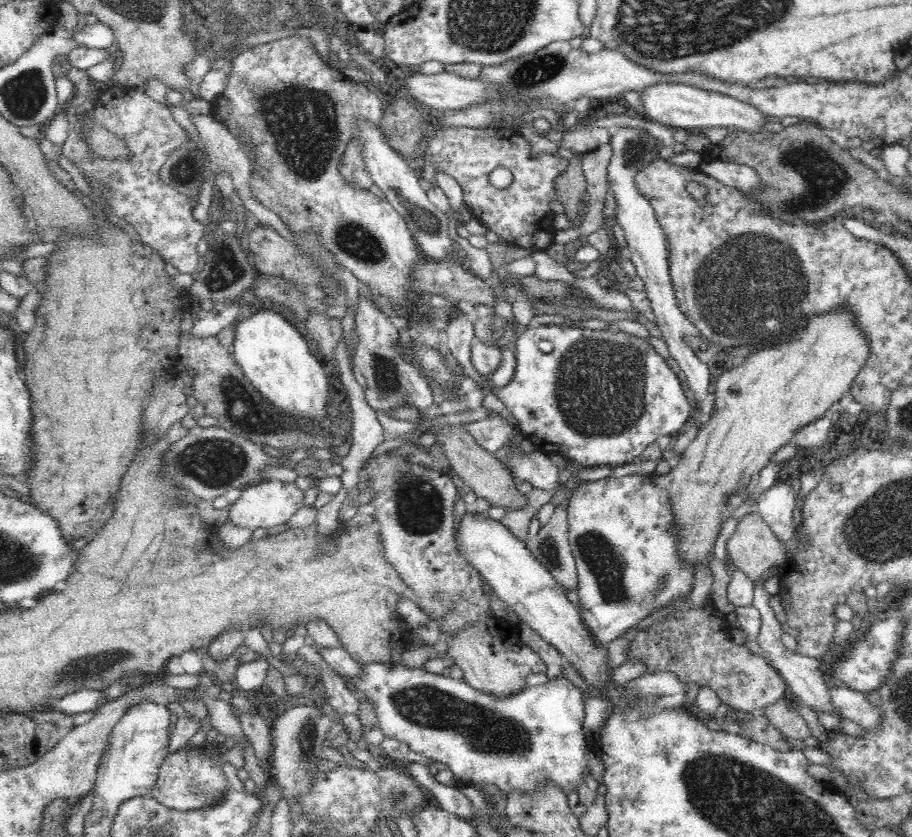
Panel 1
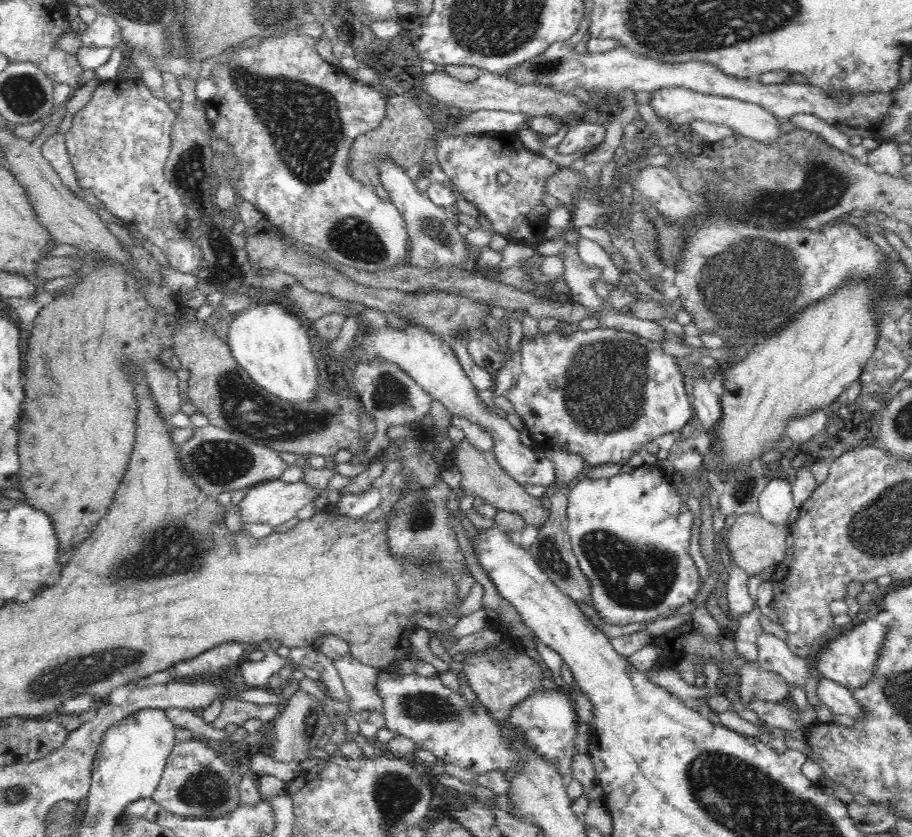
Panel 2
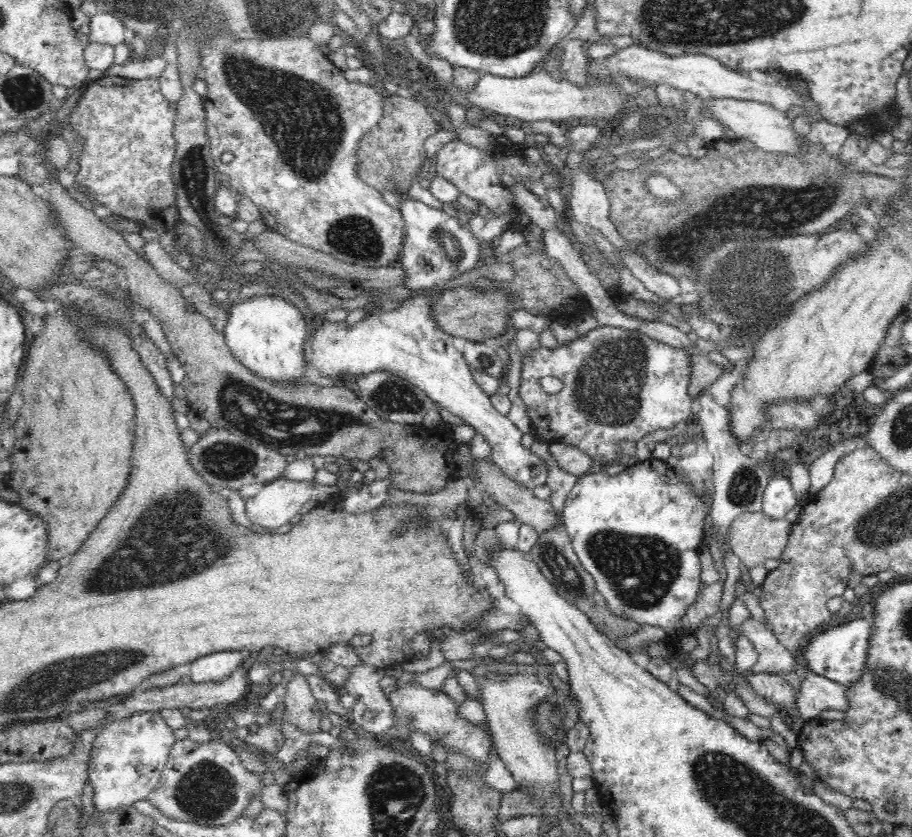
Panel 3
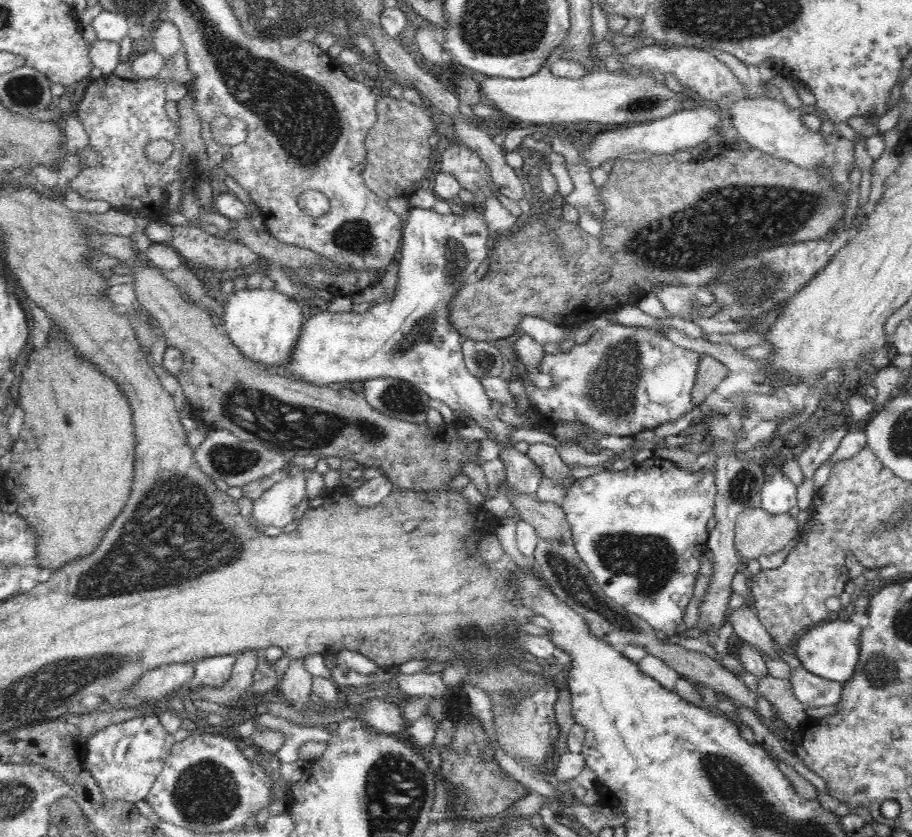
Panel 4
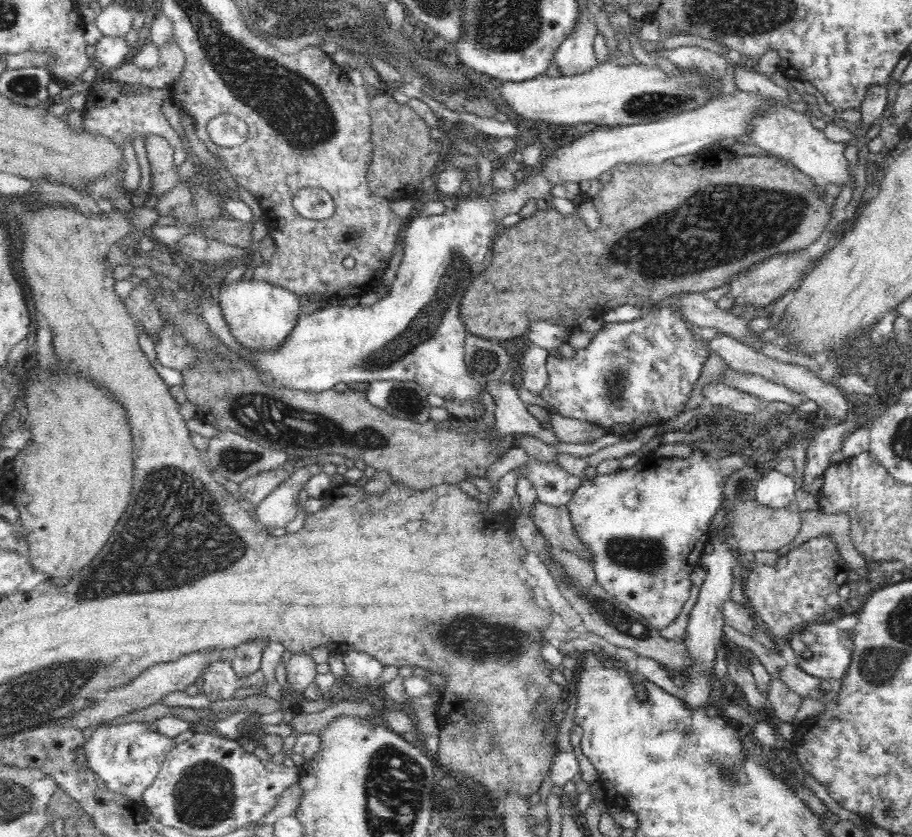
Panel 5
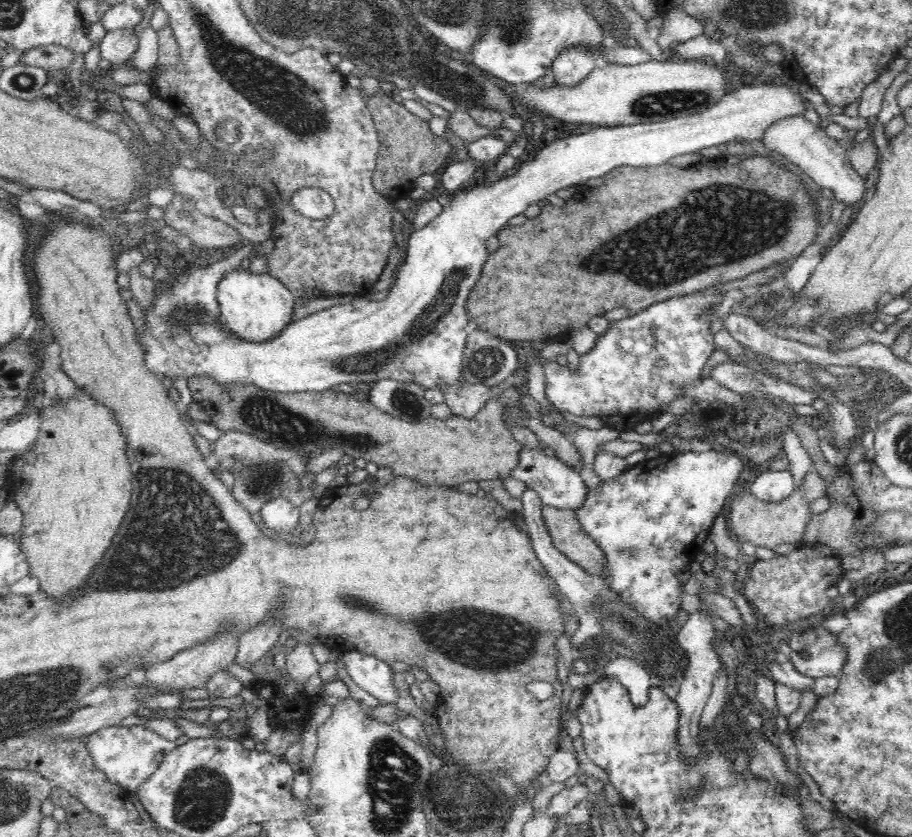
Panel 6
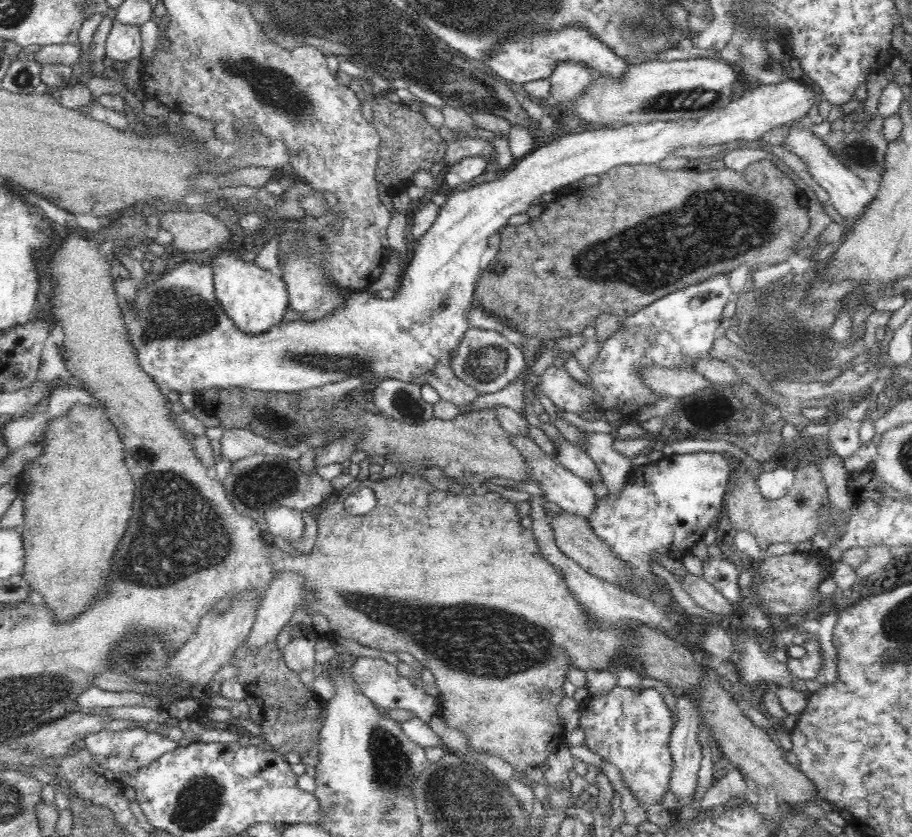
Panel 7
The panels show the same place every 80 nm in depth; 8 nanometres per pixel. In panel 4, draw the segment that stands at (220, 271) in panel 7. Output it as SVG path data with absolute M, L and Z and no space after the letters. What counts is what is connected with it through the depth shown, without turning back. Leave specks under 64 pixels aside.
M244 288L221 298L223 331L244 358L266 368L280 368L292 356L306 312L287 294L271 288Z

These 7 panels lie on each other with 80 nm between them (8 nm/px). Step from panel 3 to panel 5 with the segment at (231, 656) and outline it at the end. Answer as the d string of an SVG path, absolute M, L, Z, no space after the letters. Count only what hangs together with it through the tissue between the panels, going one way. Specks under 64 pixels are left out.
M215 660L203 670L199 690L203 691L209 700L226 700L232 698L240 688L232 660Z

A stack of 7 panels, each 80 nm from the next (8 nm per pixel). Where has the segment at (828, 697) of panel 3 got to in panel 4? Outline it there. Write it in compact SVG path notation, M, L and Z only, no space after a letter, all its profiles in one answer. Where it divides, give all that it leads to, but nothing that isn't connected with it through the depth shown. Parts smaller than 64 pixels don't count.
M799 667L791 671L788 679L792 683L792 690L796 698L804 707L837 706L840 702L843 684Z

